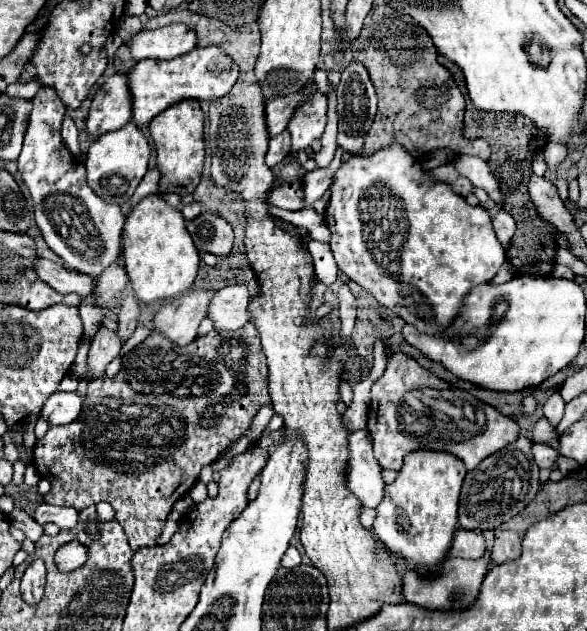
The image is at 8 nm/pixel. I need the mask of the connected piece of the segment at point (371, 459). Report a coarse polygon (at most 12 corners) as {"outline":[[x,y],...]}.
{"outline":[[367,430],[349,436],[347,486],[367,508],[385,496],[385,480]]}

